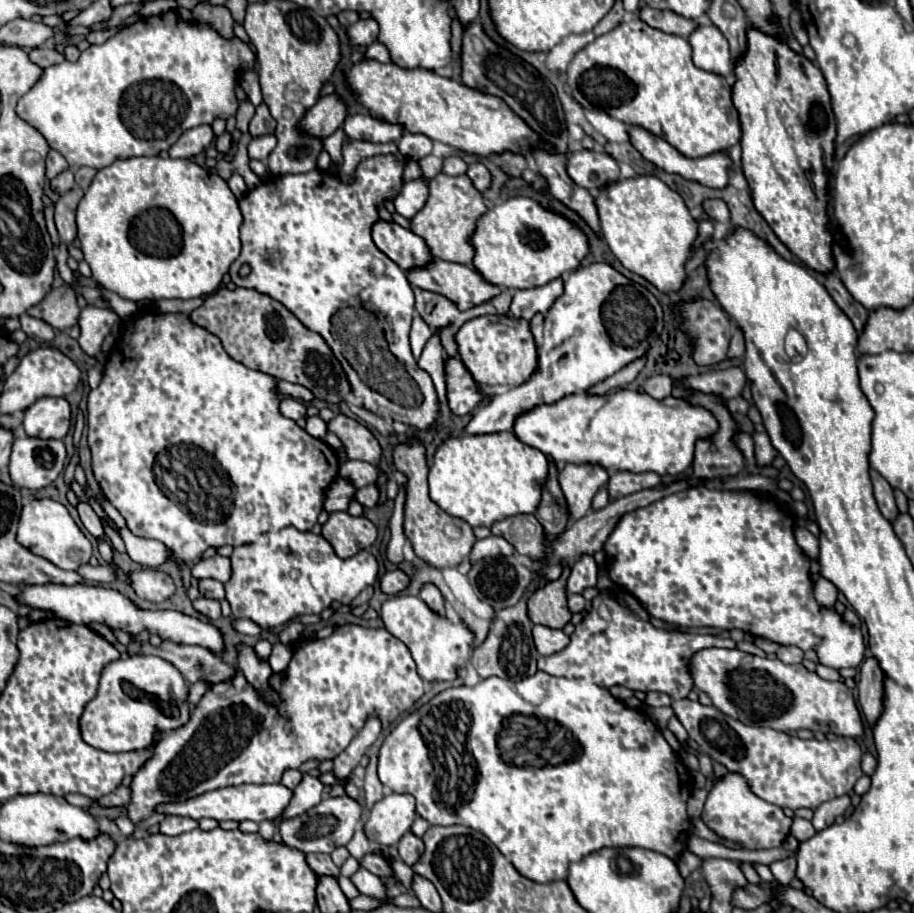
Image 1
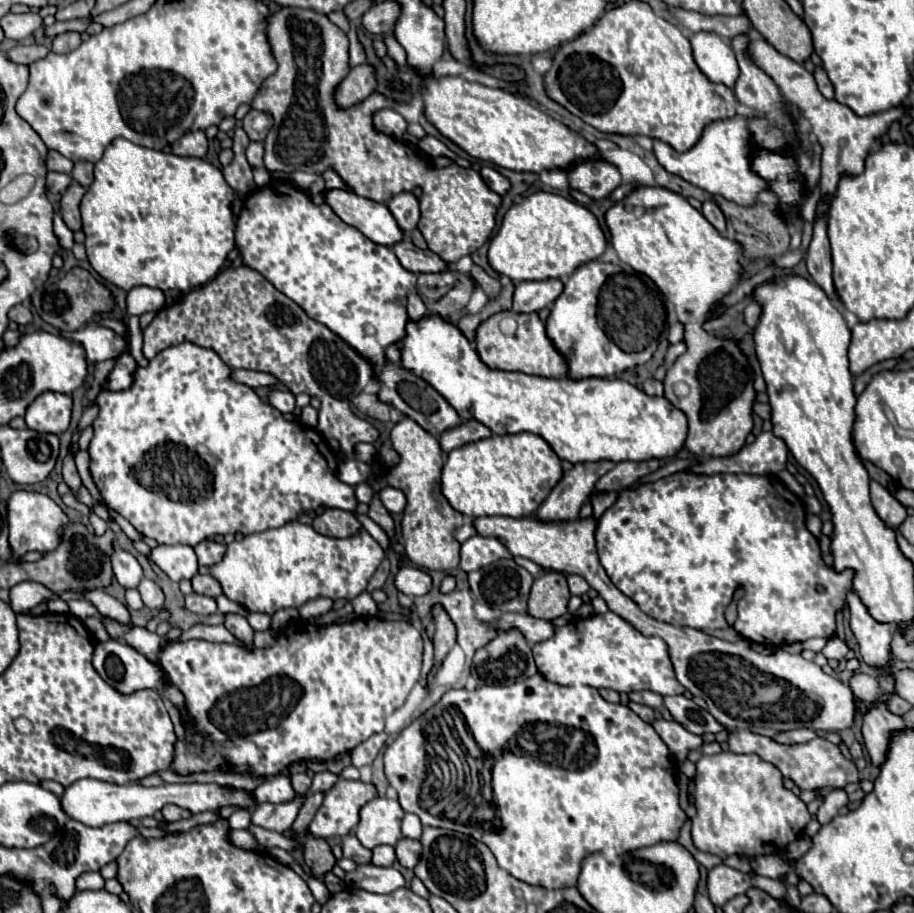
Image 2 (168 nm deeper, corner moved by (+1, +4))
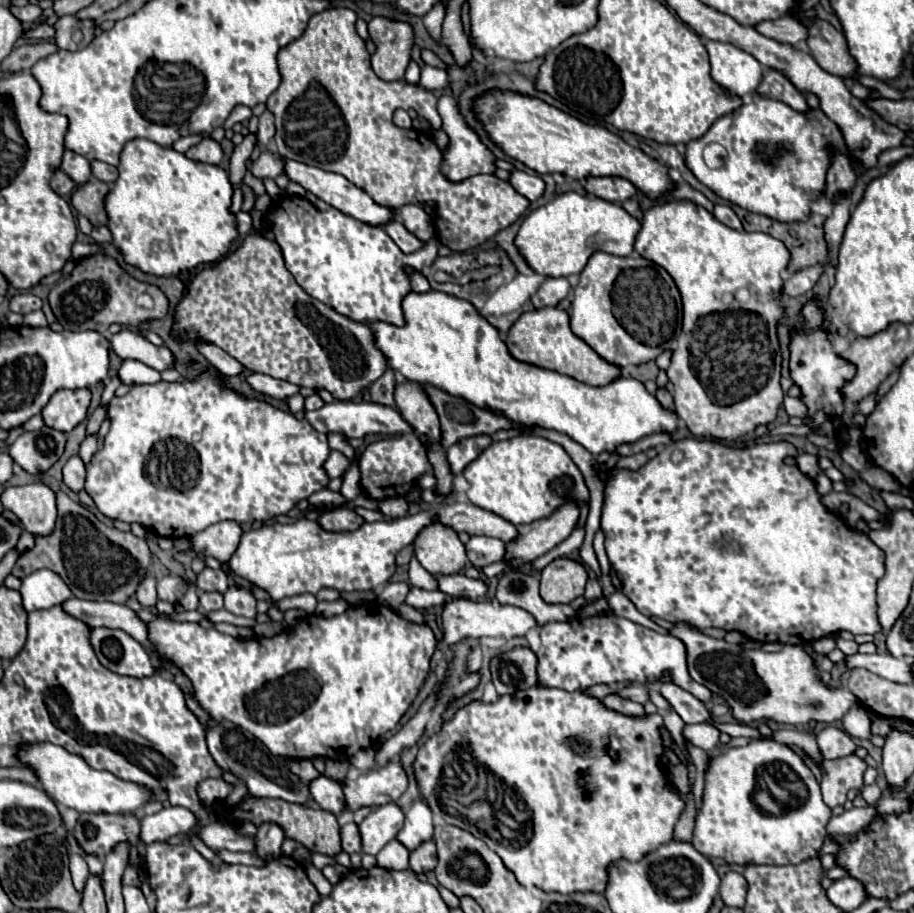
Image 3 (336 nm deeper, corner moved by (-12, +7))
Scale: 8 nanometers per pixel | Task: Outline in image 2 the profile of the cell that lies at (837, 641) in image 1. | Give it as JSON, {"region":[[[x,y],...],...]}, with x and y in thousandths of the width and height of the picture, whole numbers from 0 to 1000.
{"region":[[[911,698],[911,700],[907,700],[905,702],[905,706],[903,706],[903,711],[898,713],[905,722],[916,722],[916,724],[920,724],[925,717],[927,717],[927,713],[929,713],[929,709],[925,706],[925,702],[920,702],[918,698]]]}

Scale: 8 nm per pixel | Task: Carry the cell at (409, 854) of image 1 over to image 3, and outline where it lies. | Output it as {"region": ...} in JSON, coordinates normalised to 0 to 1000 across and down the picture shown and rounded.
{"region":[[[473,920],[468,922],[462,922],[455,931],[449,933],[449,951],[453,955],[468,955],[468,953],[475,953],[477,951],[477,924]]]}

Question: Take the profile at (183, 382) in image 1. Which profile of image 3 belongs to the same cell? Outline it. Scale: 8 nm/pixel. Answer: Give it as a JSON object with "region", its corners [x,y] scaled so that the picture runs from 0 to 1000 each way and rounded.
{"region":[[[228,401],[225,405],[221,405],[217,410],[214,416],[201,416],[201,418],[171,418],[166,423],[153,423],[153,425],[144,425],[138,434],[123,438],[118,445],[118,453],[120,453],[120,471],[114,480],[112,491],[103,497],[103,502],[98,504],[98,508],[94,510],[94,539],[101,543],[101,548],[105,550],[107,559],[118,565],[118,567],[129,567],[133,572],[151,572],[158,578],[168,581],[168,585],[179,587],[179,589],[208,589],[214,583],[225,581],[228,576],[243,572],[243,570],[256,570],[260,574],[267,572],[293,572],[302,565],[315,563],[328,548],[341,543],[346,537],[352,537],[359,532],[361,524],[354,515],[354,506],[361,499],[361,488],[359,488],[359,480],[357,475],[346,473],[344,469],[339,469],[339,462],[335,458],[326,460],[317,449],[309,449],[302,447],[298,442],[293,442],[291,438],[282,438],[282,436],[269,436],[267,432],[249,425],[245,421],[245,414],[232,403]]]}

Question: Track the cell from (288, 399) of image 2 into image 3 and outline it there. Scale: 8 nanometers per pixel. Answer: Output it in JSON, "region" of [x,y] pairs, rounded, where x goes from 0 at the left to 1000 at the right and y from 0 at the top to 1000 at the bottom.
{"region":[[[274,410],[271,412],[271,418],[278,427],[287,429],[287,432],[293,432],[298,436],[304,436],[304,438],[315,438],[317,434],[326,432],[328,425],[317,421],[317,418],[311,418],[311,416],[302,416],[302,414],[295,414],[291,410]]]}

